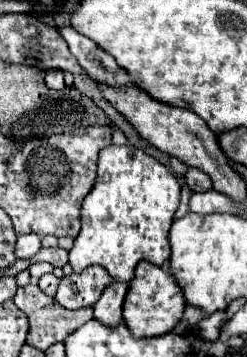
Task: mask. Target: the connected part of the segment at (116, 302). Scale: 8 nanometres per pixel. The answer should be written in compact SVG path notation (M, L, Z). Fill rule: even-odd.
M112 281L112 285L106 287L102 297L94 305L94 319L108 323L108 327L116 327L116 323L122 323L122 303L126 291L128 283Z

